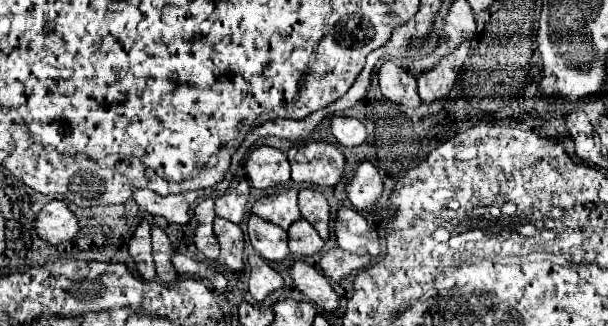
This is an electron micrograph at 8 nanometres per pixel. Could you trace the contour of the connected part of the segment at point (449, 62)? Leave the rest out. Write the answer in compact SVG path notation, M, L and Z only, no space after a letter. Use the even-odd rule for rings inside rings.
M465 40L453 52L443 56L431 70L417 76L417 84L419 84L417 90L425 102L431 102L435 98L443 98L449 94L449 90L455 86L457 74L463 68L467 52L469 52L469 42Z

